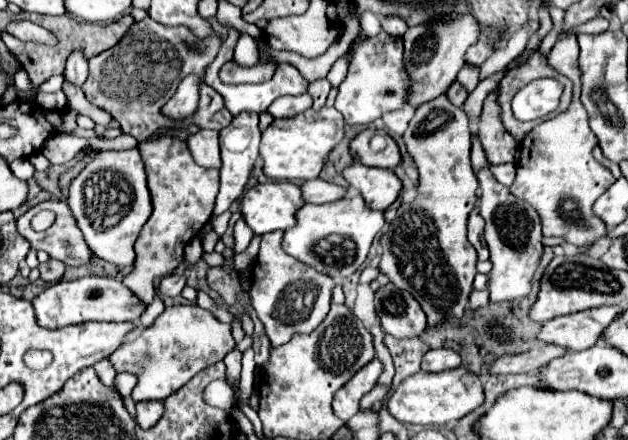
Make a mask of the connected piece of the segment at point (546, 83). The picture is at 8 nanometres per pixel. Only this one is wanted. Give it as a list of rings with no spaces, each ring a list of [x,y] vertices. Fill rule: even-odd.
[[[541,78],[527,84],[513,98],[513,114],[519,120],[537,120],[559,106],[559,98],[563,94],[563,84],[555,78]]]

